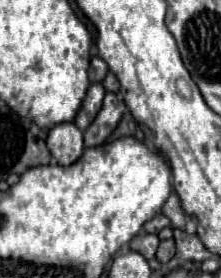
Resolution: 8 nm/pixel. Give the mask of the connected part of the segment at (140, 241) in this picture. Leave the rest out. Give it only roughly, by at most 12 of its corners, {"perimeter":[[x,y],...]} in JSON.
{"perimeter":[[155,234],[135,236],[129,242],[133,252],[147,260],[155,256],[159,238]]}

